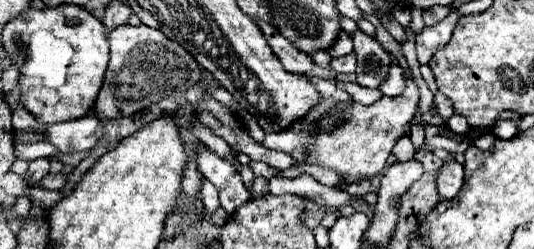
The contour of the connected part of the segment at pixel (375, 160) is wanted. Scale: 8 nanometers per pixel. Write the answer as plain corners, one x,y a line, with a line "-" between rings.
406,74
406,90
396,98
382,96
370,106
358,102
338,102
318,122
318,132
312,132
310,144
304,148
306,162
338,172
344,180
336,186
338,190
344,190
348,184
378,176
386,166
394,142
410,132
410,122
414,118
418,100
418,86
414,84
412,76

